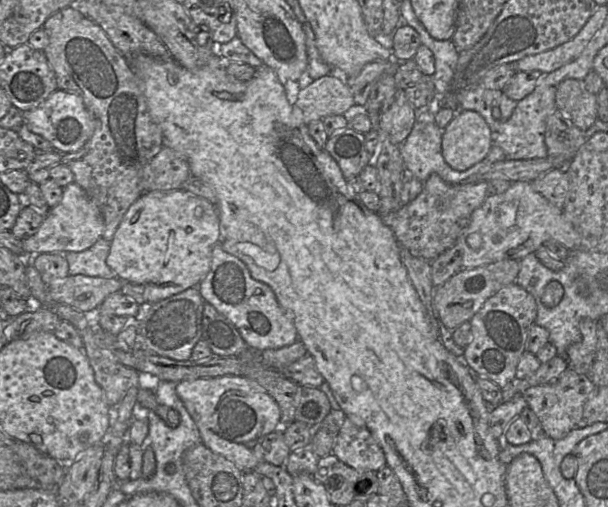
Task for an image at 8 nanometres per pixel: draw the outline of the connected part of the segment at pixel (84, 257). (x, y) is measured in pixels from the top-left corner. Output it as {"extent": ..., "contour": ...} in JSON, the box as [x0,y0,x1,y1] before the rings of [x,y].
{"extent":[57,238,118,277],"contour":[[[100,238],[90,248],[81,252],[57,252],[68,262],[69,275],[90,277],[118,277],[117,273],[106,264],[110,251],[110,241]]]}

